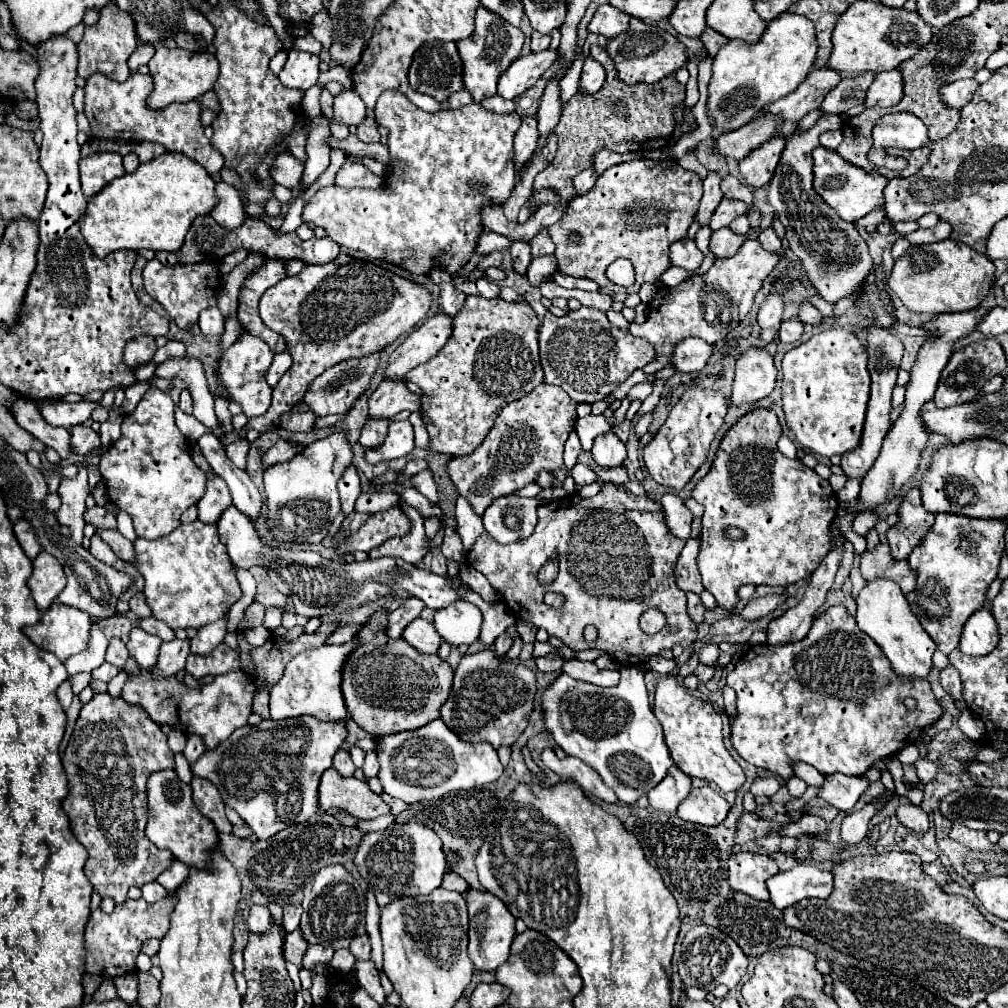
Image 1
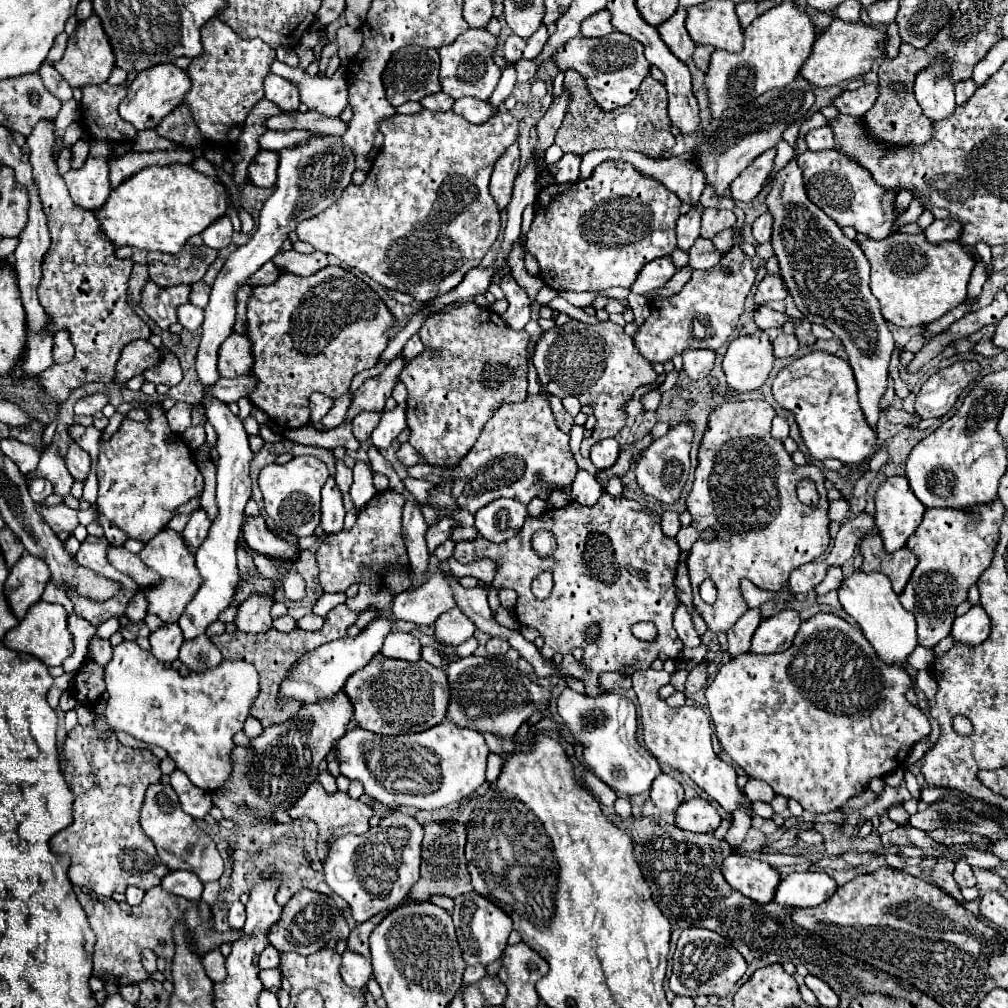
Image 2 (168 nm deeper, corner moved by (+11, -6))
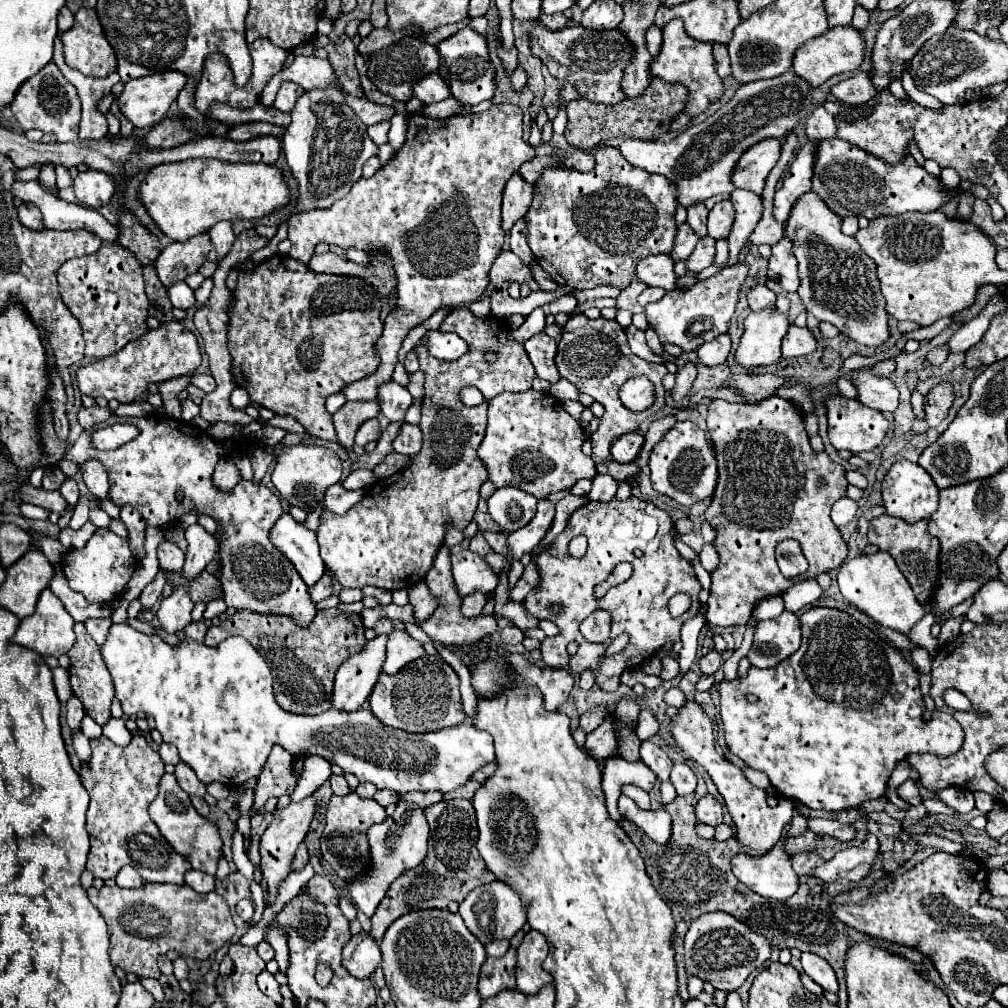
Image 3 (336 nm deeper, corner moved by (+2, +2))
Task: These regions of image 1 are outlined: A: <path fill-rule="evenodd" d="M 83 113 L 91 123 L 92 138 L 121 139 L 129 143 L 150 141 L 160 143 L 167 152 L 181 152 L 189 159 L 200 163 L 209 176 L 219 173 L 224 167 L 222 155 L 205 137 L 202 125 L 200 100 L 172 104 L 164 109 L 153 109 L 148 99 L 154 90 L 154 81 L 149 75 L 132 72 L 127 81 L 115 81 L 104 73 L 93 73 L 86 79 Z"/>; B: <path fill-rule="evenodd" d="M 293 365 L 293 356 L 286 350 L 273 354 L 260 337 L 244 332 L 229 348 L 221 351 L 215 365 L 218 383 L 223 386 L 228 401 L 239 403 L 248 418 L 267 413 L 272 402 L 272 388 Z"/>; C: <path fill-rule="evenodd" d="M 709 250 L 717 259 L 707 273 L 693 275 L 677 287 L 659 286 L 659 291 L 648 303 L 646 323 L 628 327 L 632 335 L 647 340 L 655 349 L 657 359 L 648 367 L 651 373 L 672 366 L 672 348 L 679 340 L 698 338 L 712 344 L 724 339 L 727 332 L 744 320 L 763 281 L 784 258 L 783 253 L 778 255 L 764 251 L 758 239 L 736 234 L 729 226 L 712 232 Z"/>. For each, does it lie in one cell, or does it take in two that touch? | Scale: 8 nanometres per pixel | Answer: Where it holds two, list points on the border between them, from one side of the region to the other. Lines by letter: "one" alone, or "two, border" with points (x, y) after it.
A: one
B: two, border (274, 354), (265, 375), (266, 382), (271, 388)
C: two, border (746, 238), (734, 254), (717, 258)

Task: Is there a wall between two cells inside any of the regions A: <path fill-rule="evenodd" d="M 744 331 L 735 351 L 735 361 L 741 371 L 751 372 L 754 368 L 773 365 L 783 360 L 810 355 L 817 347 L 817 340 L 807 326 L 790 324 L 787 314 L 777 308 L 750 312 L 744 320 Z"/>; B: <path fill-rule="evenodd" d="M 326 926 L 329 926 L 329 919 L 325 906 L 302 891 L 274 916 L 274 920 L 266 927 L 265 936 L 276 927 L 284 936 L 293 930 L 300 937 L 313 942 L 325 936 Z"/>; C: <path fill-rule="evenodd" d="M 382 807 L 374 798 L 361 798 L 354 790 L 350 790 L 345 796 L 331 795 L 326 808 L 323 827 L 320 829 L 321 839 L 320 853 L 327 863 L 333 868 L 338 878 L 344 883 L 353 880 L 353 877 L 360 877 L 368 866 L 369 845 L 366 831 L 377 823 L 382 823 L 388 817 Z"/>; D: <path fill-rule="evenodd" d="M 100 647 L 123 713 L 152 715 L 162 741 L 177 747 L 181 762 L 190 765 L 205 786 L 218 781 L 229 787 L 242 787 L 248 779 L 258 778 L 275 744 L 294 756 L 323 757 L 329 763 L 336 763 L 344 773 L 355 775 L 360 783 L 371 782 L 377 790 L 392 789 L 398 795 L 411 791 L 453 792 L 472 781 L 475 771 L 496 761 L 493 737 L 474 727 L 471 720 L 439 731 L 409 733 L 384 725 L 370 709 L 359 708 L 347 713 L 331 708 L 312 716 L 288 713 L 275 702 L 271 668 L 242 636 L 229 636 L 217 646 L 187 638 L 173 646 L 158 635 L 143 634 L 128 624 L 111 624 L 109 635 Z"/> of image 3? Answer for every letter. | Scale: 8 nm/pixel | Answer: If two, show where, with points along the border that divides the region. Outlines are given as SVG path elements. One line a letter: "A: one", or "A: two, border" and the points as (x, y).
A: two, border (789, 323), (786, 333), (781, 339), (781, 357), (783, 359)
B: one
C: one
D: one

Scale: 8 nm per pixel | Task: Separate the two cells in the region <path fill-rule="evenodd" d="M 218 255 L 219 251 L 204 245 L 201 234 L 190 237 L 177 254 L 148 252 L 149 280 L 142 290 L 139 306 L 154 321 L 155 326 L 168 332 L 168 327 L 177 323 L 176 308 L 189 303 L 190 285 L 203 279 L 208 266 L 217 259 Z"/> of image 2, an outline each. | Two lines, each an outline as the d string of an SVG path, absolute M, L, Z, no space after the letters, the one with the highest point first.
M201 234L190 237L177 254L148 252L149 280L157 288L192 285L203 279L208 266L217 259L219 251L204 245Z
M150 280L141 294L140 307L154 321L154 325L166 331L177 323L176 308L189 303L190 286L174 285L172 288L157 288Z

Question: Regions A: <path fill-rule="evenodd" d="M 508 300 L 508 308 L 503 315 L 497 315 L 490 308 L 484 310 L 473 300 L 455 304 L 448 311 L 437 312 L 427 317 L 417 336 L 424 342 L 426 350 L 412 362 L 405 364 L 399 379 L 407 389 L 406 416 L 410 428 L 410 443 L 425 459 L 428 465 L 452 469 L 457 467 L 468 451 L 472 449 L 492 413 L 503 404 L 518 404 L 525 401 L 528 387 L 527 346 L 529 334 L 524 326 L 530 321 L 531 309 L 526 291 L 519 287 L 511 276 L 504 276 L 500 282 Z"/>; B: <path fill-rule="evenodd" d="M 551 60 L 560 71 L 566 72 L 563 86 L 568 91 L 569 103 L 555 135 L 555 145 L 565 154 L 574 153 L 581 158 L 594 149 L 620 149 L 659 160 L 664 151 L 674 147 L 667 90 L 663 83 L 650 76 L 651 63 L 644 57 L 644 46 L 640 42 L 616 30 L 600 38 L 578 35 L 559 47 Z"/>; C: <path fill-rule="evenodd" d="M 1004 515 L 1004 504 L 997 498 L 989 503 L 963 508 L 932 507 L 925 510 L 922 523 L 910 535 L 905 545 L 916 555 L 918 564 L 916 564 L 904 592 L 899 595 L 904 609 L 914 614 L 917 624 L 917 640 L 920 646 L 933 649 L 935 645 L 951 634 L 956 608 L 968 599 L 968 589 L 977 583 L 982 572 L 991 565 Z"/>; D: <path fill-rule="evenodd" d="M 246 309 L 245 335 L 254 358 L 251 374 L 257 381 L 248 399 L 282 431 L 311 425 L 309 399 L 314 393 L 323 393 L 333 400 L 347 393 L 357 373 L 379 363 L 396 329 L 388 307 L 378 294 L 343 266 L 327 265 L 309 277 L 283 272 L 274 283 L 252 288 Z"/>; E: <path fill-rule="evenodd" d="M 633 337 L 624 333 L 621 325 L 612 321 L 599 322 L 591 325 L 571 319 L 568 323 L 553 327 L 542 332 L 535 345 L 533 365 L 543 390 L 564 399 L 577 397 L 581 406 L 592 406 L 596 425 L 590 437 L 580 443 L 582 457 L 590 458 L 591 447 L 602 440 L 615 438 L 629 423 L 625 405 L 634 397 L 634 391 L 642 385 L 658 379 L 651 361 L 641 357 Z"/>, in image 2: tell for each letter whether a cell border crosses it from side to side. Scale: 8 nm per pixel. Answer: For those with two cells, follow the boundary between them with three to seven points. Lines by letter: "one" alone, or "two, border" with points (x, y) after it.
A: two, border (501, 316), (511, 328), (523, 330)
B: two, border (566, 72), (571, 68), (583, 79), (588, 95), (603, 110), (630, 102), (648, 73)
C: one
D: one
E: one

